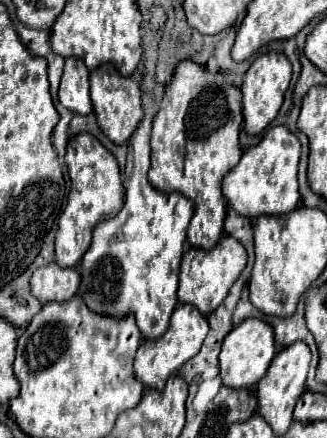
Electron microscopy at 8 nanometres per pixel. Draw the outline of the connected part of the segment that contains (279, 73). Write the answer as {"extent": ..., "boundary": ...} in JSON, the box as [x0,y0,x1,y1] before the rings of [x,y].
{"extent":[242,53,292,135],"boundary":[[[268,53],[264,57],[258,57],[250,69],[246,71],[244,75],[244,81],[242,81],[242,113],[244,113],[244,129],[254,135],[254,133],[260,133],[262,129],[266,129],[274,117],[278,115],[280,111],[280,105],[284,101],[284,93],[288,89],[288,83],[290,83],[290,77],[292,77],[292,65],[290,61],[284,57],[284,53]]]}

